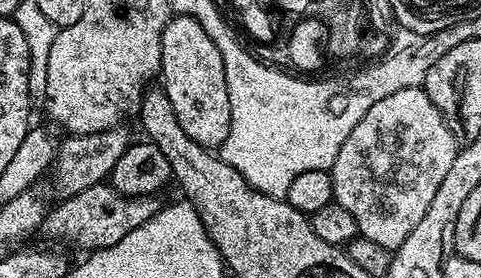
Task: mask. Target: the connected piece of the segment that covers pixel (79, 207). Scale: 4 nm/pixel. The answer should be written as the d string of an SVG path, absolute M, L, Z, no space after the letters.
M99 184L92 188L84 188L84 192L76 192L70 198L62 198L59 206L47 213L40 227L40 234L51 238L51 243L66 244L62 242L75 242L82 252L93 252L112 248L112 244L120 244L132 228L140 228L156 212L160 212L164 205L161 197L145 194L139 198L129 198L116 192L109 184Z

